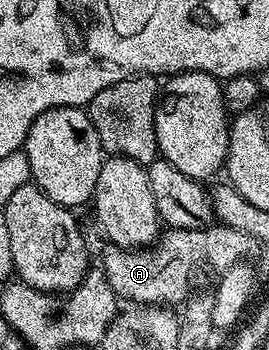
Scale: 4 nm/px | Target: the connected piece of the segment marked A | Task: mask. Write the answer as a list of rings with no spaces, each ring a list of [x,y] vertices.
[[[211,222],[205,228],[166,228],[157,237],[157,244],[158,252],[154,246],[106,246],[103,250],[100,270],[119,301],[133,302],[135,305],[181,305],[191,291],[190,275],[197,264],[210,263],[214,268],[227,270],[239,263],[245,257],[242,255],[252,247],[248,234],[217,222]]]

